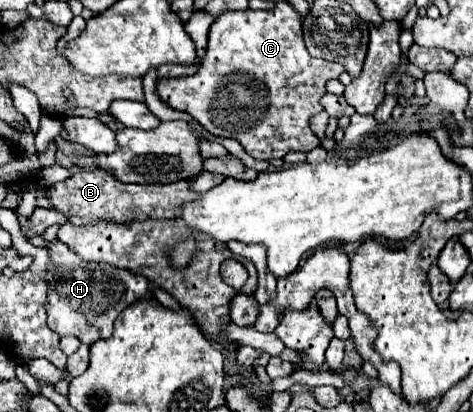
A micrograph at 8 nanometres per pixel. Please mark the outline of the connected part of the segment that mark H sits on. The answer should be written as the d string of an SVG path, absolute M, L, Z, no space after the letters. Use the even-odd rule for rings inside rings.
M46 242L44 248L50 252L50 266L48 266L48 282L50 282L50 304L48 308L48 326L58 332L60 336L76 336L82 344L94 344L98 340L106 340L112 336L112 324L116 320L116 316L128 308L130 304L138 302L138 300L150 300L154 298L152 290L150 290L150 282L142 276L130 274L126 270L118 270L114 266L102 266L96 262L84 262L82 258L78 258L78 254L74 254L66 244L62 242Z

